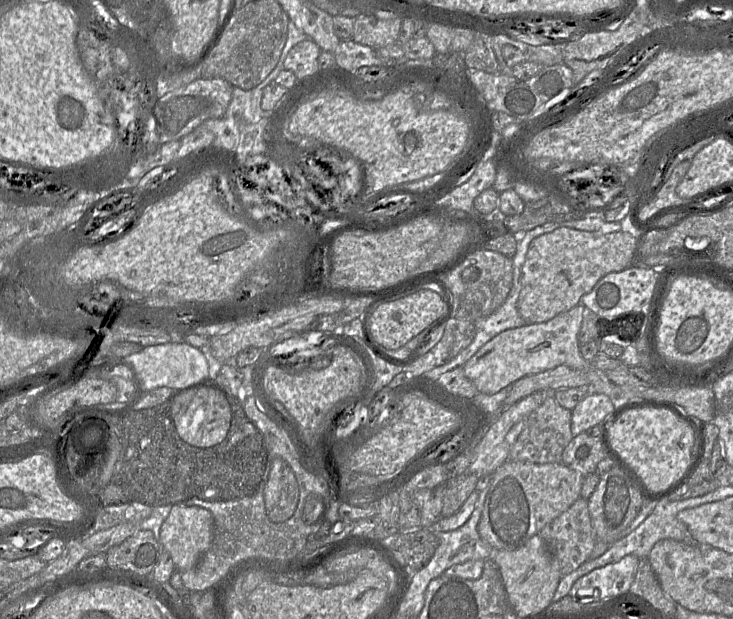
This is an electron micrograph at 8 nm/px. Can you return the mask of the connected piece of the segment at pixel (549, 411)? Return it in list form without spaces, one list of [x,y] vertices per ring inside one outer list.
[[[549,396],[528,417],[526,424],[509,453],[509,461],[537,464],[560,463],[566,446],[573,439],[571,432],[572,410],[560,406]]]

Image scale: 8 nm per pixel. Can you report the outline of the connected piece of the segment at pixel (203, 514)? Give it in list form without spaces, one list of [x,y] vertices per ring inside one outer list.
[[[173,505],[160,529],[159,543],[166,550],[175,570],[185,572],[192,569],[210,548],[214,538],[214,517],[206,509],[196,506]]]

